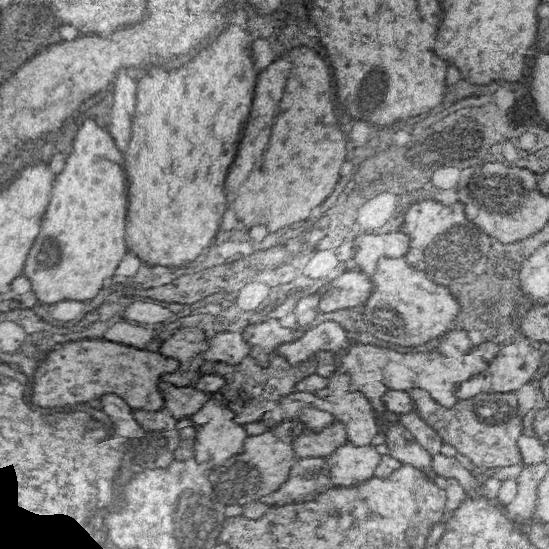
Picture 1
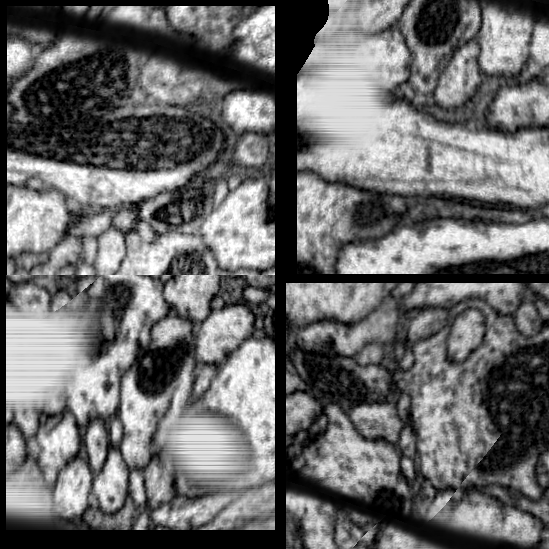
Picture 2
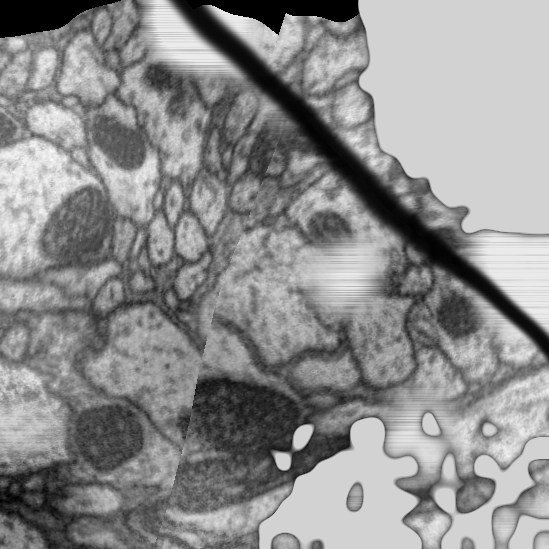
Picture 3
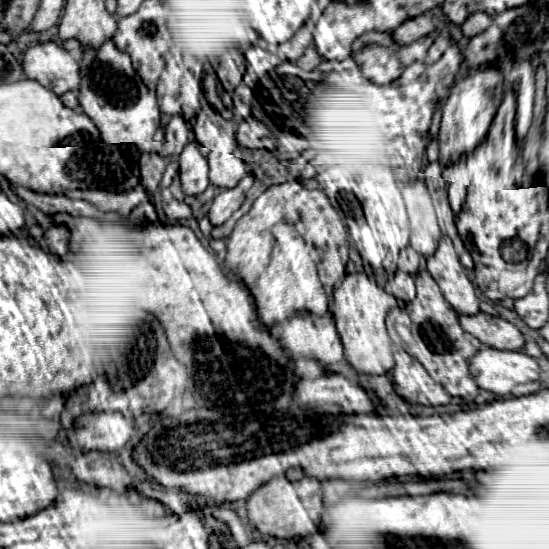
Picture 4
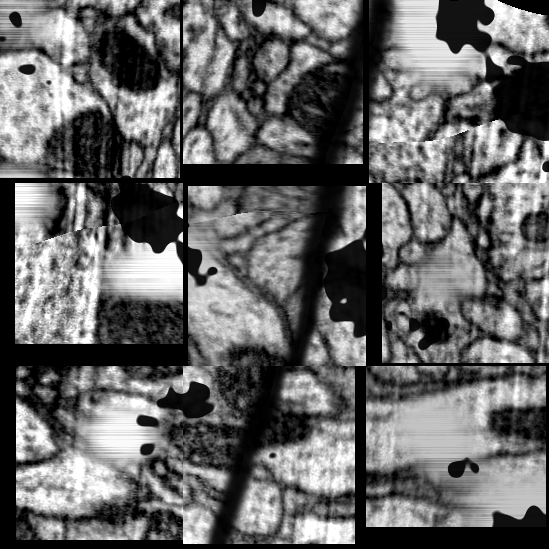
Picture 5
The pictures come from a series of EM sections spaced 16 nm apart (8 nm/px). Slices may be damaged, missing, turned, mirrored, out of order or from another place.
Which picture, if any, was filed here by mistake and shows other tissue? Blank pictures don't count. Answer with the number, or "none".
1

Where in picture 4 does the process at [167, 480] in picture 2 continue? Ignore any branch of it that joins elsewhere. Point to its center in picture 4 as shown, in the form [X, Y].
[152, 166]

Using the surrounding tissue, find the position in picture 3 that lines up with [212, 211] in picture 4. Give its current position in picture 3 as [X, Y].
[177, 283]

